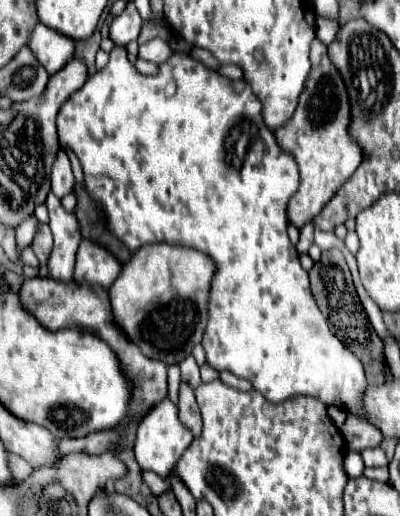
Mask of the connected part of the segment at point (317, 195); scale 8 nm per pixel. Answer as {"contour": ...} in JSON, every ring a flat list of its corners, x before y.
{"contour":[[315,39,311,45,311,73,305,81,305,89,299,97,295,115,287,125,275,131,279,147,293,155,299,165,299,191,289,199,287,219,291,225,301,229,305,223,311,223,315,215,327,205,327,201,339,191,339,187,353,175,361,161,359,145,349,137,349,101,345,97,345,85,333,69,327,47]]}

